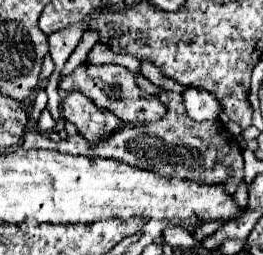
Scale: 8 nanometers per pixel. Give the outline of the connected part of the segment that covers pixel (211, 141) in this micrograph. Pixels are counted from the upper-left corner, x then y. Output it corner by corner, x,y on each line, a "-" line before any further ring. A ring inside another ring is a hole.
164,91
160,95
164,105
168,107
168,113
156,121
156,123
146,123
146,125
132,125
126,123
122,129
114,131
108,139
104,139
96,147
88,147
88,143
80,137
74,135
66,141
52,143
48,141
46,135
38,131
28,131
24,135
22,149
56,149
60,153
70,153
70,155
86,155
86,157
108,157
116,159
122,163
128,163
132,167
140,167
144,171
156,171
160,175
176,175
180,179
196,181
196,183
208,183
216,185
220,183
228,195
234,195
238,185
244,181
244,159
242,159
242,149
228,133
228,129
216,119
216,121
202,121
196,123
186,115
184,109
184,99
180,93
-
228,171
234,175
230,177

